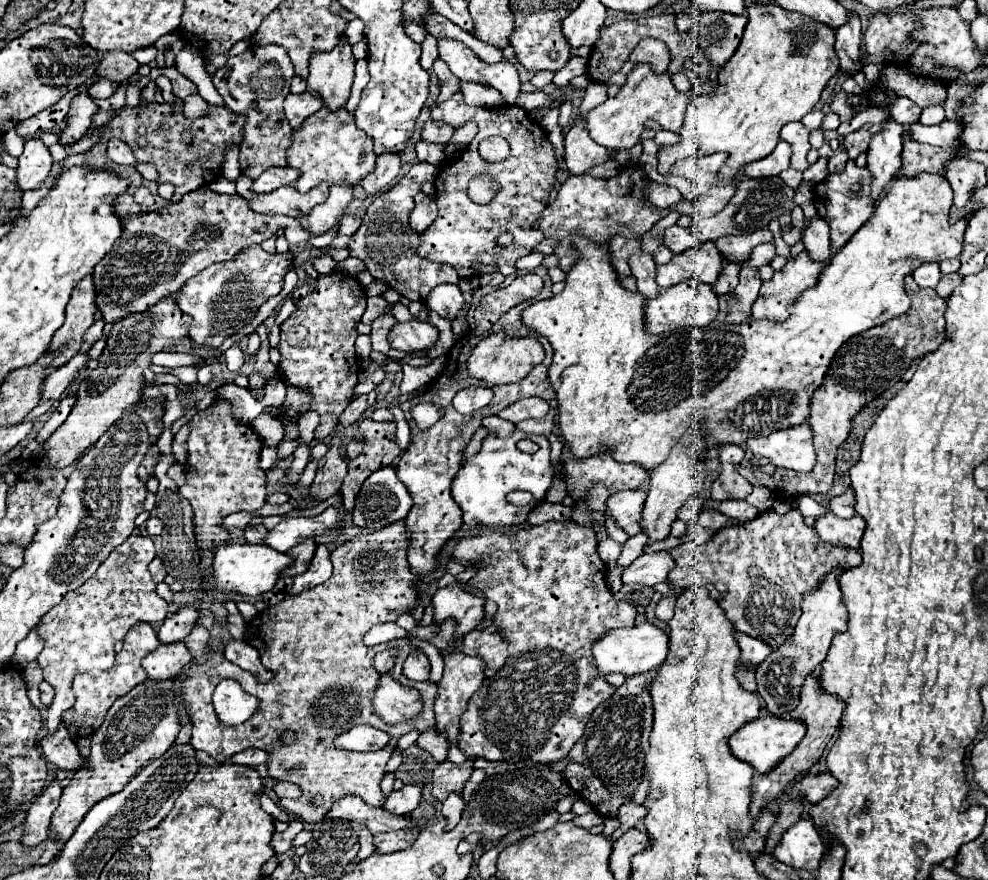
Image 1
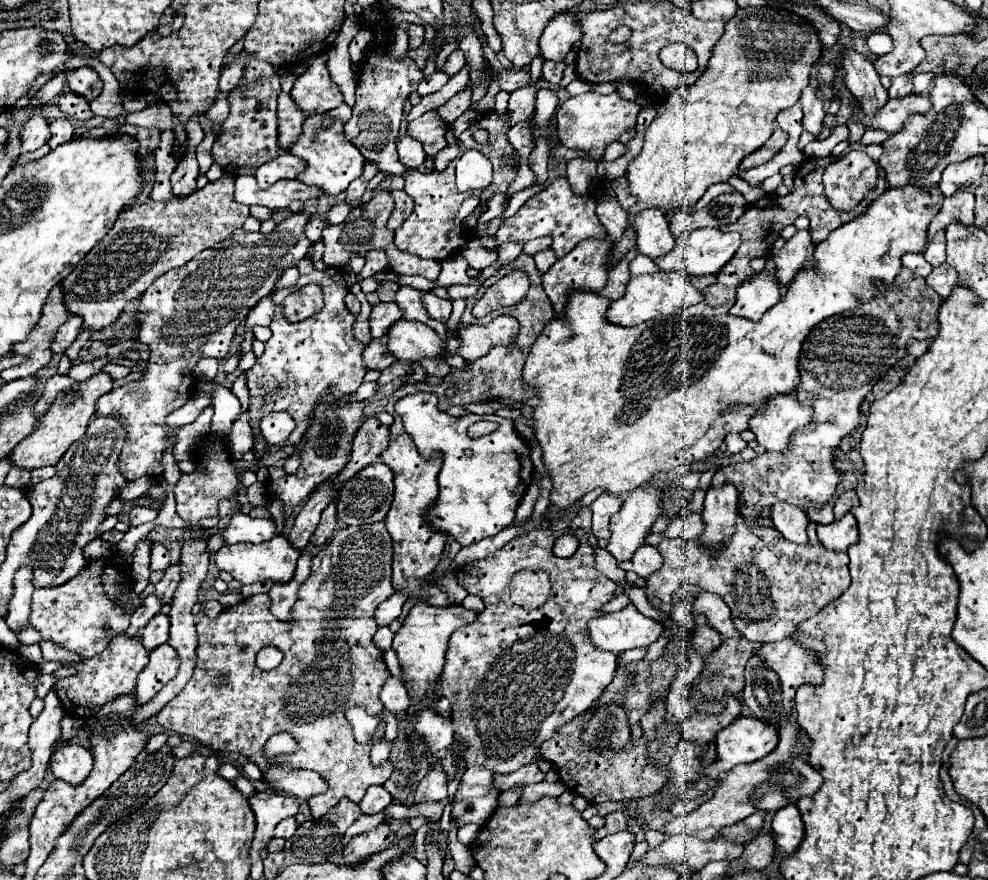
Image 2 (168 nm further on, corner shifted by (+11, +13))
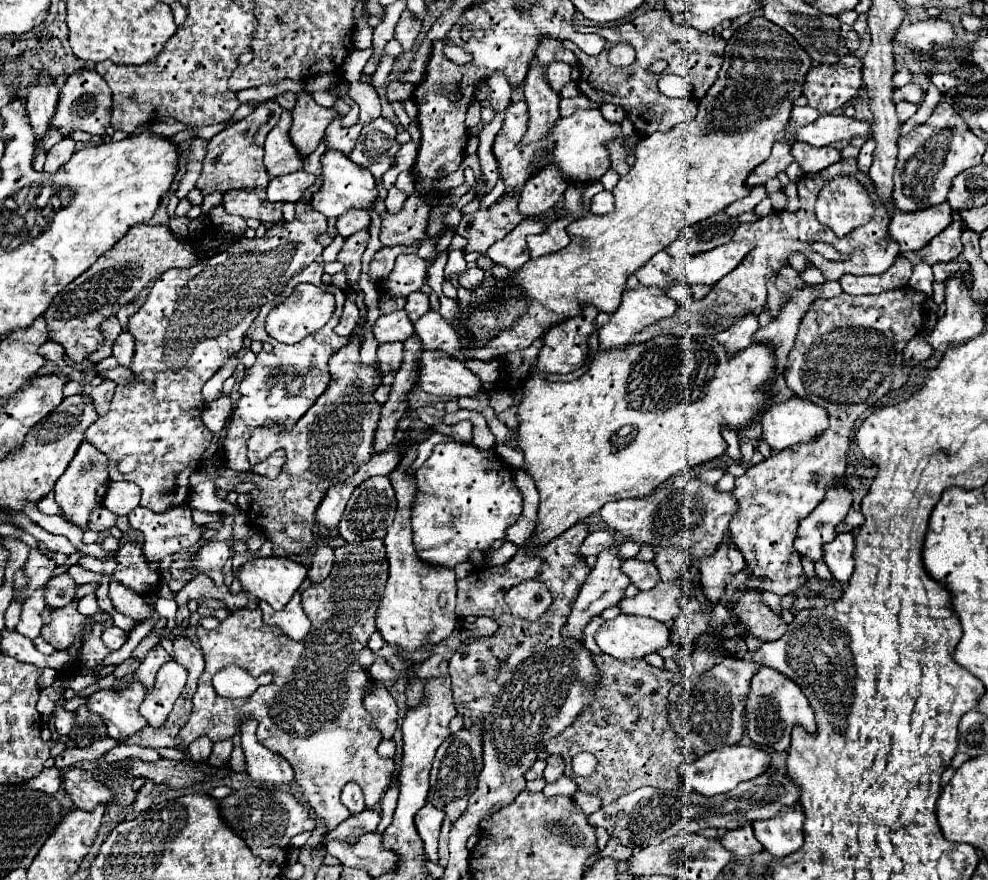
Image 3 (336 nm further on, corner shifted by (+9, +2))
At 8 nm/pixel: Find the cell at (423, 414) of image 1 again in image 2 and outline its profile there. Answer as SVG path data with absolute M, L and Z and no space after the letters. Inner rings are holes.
M415 393L397 401L395 411L401 415L405 431L413 437L423 459L439 453L443 467L439 473L439 497L427 511L425 521L439 533L451 535L459 545L467 547L485 537L497 535L515 519L515 509L533 481L533 463L529 447L519 437L511 419L497 415L451 417L437 409L433 393ZM475 421L495 421L499 427L487 437L469 439L467 429Z

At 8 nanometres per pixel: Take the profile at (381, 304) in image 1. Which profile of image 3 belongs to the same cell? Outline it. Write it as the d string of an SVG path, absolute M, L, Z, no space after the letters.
M351 290L351 292L347 294L341 320L339 320L339 324L335 326L335 332L341 334L341 336L349 336L349 334L353 332L353 328L357 326L359 318L361 318L361 314L359 314L359 310L357 310L357 306L355 306L355 298L357 298L357 294Z

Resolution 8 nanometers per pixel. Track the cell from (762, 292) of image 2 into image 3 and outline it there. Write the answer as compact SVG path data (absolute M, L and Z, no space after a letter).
M747 312L733 326L719 332L715 340L727 344L727 352L741 352L743 348L747 348L747 344L753 342L757 330L759 330L759 318L753 312Z

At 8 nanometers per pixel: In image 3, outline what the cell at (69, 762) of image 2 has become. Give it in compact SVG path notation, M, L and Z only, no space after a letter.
M71 766L63 772L63 788L73 800L73 804L81 810L91 810L99 802L113 802L111 790L93 776L91 770Z

